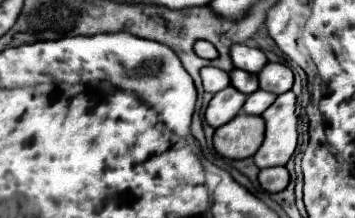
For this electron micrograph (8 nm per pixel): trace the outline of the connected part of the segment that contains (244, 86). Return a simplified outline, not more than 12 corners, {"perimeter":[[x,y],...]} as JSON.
{"perimeter":[[230,70],[230,84],[244,94],[258,90],[256,74]]}

